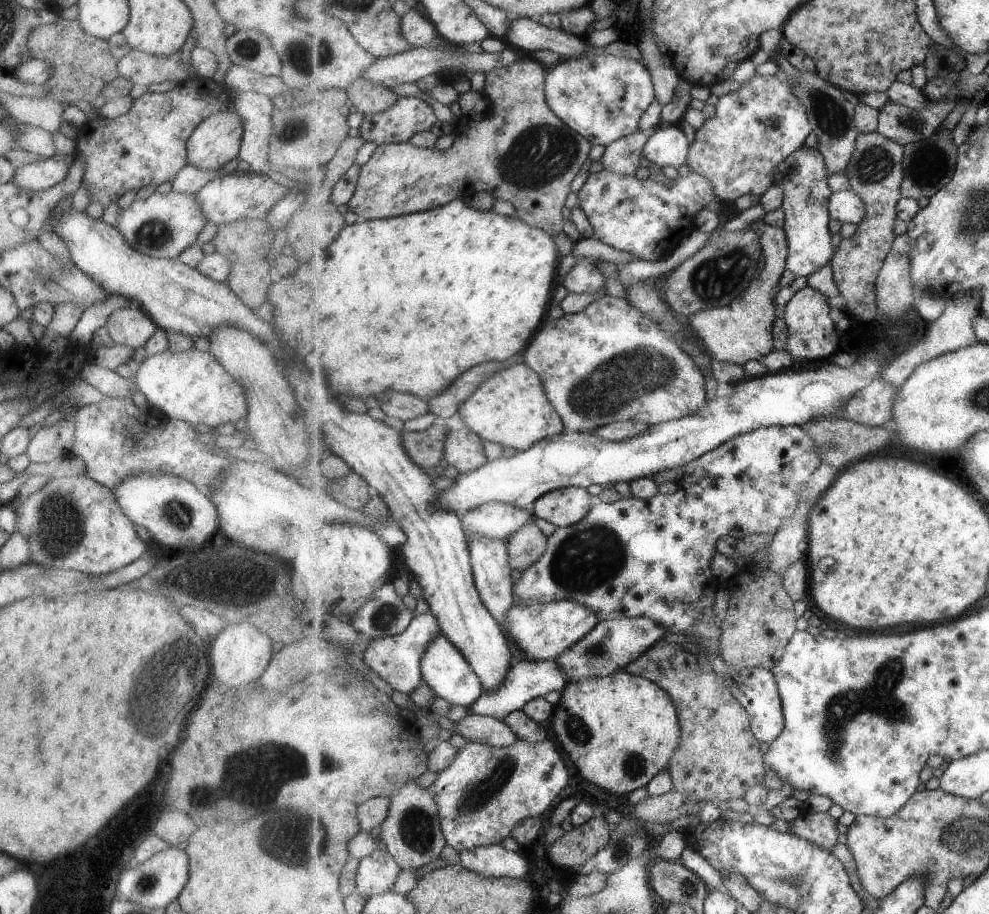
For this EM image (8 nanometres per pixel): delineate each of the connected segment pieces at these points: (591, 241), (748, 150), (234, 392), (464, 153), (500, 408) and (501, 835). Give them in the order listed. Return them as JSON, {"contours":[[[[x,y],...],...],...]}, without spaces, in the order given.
{"contours":[[[[593,237],[584,238],[581,241],[574,242],[574,244],[571,255],[575,256],[575,258],[597,258],[600,261],[609,262],[615,266],[639,260],[639,258],[625,251],[613,249],[613,247]]],[[[753,74],[751,78],[747,82],[741,84],[739,90],[735,92],[730,92],[725,96],[721,96],[716,104],[717,114],[713,116],[713,118],[707,118],[707,122],[696,130],[695,139],[691,142],[691,147],[689,148],[689,155],[687,156],[686,165],[691,171],[697,172],[705,178],[709,178],[711,182],[713,182],[713,186],[715,186],[715,195],[718,199],[723,203],[734,203],[741,198],[741,196],[747,196],[747,194],[753,194],[753,196],[762,196],[765,197],[767,190],[770,190],[774,185],[773,181],[773,168],[775,168],[778,164],[781,164],[789,156],[789,154],[794,154],[797,150],[802,149],[805,144],[805,140],[807,140],[807,136],[809,134],[814,133],[812,128],[810,118],[807,116],[807,110],[805,110],[805,106],[799,102],[799,98],[797,95],[791,92],[791,86],[789,86],[789,82],[781,82],[779,78],[774,76],[763,76],[760,74]]],[[[191,349],[181,352],[169,350],[145,357],[133,378],[146,398],[147,406],[170,419],[190,424],[205,424],[214,429],[219,424],[245,418],[246,396],[243,387],[217,362],[209,352]]],[[[519,58],[515,64],[511,64],[511,66],[507,68],[497,68],[497,70],[489,72],[489,74],[486,75],[486,85],[484,86],[482,93],[489,103],[489,111],[486,113],[485,117],[475,120],[473,120],[471,116],[460,116],[456,120],[454,126],[455,143],[451,146],[450,150],[439,152],[435,149],[418,148],[417,146],[410,144],[410,142],[379,145],[379,148],[377,148],[377,151],[373,154],[371,160],[361,168],[355,195],[347,205],[351,212],[357,215],[358,223],[365,223],[373,219],[393,218],[431,210],[431,208],[439,208],[439,206],[443,206],[443,204],[449,204],[449,202],[453,202],[455,198],[460,198],[462,195],[466,198],[477,192],[487,192],[495,199],[512,203],[516,210],[514,216],[516,218],[521,218],[521,220],[527,222],[529,226],[541,228],[542,230],[549,232],[553,237],[564,232],[565,220],[563,220],[563,208],[565,208],[567,196],[572,192],[572,183],[574,182],[574,179],[582,172],[581,168],[583,168],[583,164],[589,159],[589,152],[591,152],[592,145],[587,138],[583,138],[581,134],[572,130],[549,107],[545,86],[546,70],[547,68],[538,59],[531,60],[531,58]]],[[[523,361],[506,365],[487,378],[478,390],[461,406],[459,416],[464,425],[472,429],[483,441],[529,450],[535,442],[557,436],[565,431],[564,422],[555,410],[539,376]]],[[[519,739],[507,748],[470,741],[428,790],[439,802],[447,843],[461,854],[475,847],[500,845],[522,821],[543,816],[569,778],[557,744],[551,740],[530,743]]]]}

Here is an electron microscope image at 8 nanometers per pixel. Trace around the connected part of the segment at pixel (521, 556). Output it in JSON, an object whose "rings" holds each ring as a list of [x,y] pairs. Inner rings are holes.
{"rings":[[[533,522],[517,530],[507,542],[511,567],[520,572],[538,562],[548,548],[547,536]]]}

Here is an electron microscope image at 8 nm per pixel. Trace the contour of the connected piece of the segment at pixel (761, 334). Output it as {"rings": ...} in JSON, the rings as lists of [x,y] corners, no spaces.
{"rings":[[[763,220],[753,223],[753,229],[758,230],[761,236],[761,245],[765,257],[764,269],[759,275],[751,282],[747,290],[743,292],[734,302],[729,306],[709,308],[691,314],[688,317],[688,328],[691,328],[702,341],[703,347],[707,354],[712,358],[712,361],[729,362],[737,365],[744,366],[751,360],[761,361],[763,356],[774,352],[774,325],[775,325],[775,296],[777,292],[782,290],[780,286],[780,279],[783,274],[788,270],[786,263],[789,257],[789,244],[788,237],[784,228],[773,227],[767,225]]]}

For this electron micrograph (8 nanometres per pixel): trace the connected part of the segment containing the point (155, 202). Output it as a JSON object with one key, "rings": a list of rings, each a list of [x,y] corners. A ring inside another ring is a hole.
{"rings":[[[173,190],[167,194],[157,194],[155,191],[144,199],[135,197],[128,207],[119,208],[117,213],[116,225],[113,228],[123,235],[131,248],[160,259],[177,259],[183,249],[195,242],[200,230],[206,224],[205,216],[195,196]]]}

